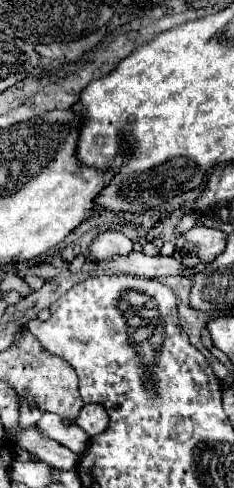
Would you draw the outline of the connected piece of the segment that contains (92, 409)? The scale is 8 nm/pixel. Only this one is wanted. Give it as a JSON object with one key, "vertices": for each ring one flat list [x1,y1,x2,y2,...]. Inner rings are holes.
{"vertices":[[85,404,83,410,79,412,79,418,77,418,77,424,91,436,99,436,105,428,107,428,107,412,101,404]]}

